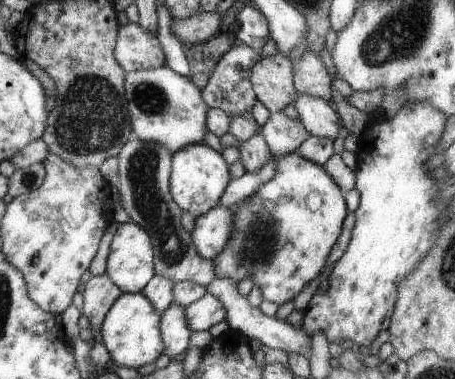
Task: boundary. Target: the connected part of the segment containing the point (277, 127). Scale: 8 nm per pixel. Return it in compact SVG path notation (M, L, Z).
M271 112L260 131L276 159L294 152L309 136L299 119L290 119L283 112Z

